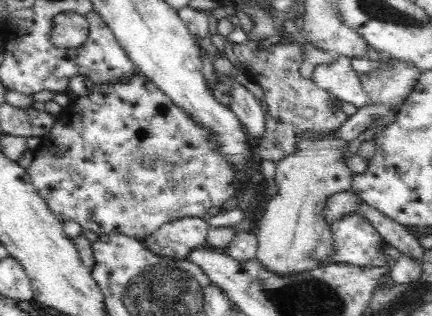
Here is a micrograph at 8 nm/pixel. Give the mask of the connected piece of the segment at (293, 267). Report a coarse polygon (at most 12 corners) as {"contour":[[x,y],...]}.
{"contour":[[338,130],[276,163],[254,232],[281,277],[335,264],[323,218],[352,189]]}

